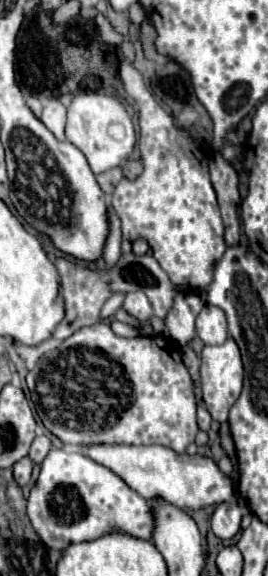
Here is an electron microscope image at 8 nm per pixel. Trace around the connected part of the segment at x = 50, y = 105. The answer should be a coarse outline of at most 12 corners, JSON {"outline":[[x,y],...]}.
{"outline":[[52,97],[40,121],[64,139],[66,107]]}

